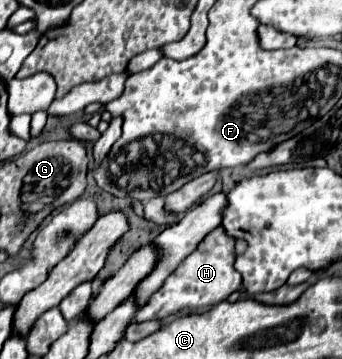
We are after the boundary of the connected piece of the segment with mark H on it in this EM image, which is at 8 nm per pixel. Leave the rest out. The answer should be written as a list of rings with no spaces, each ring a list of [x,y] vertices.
[[[219,225],[215,227],[201,243],[199,247],[165,279],[161,289],[151,295],[147,305],[137,311],[137,321],[147,319],[163,319],[177,311],[187,309],[199,309],[199,307],[211,307],[221,301],[225,301],[233,291],[241,287],[241,275],[233,267],[235,263],[235,239],[227,235],[227,231]]]

